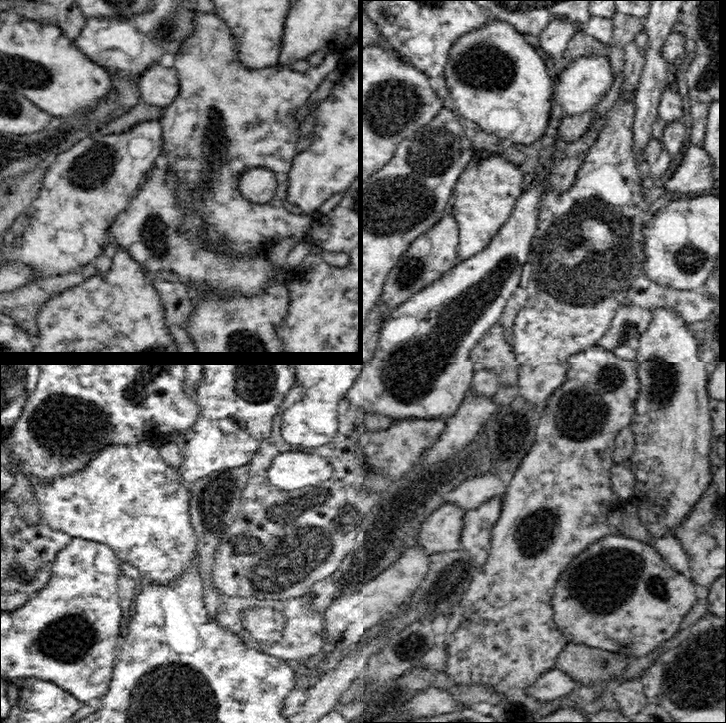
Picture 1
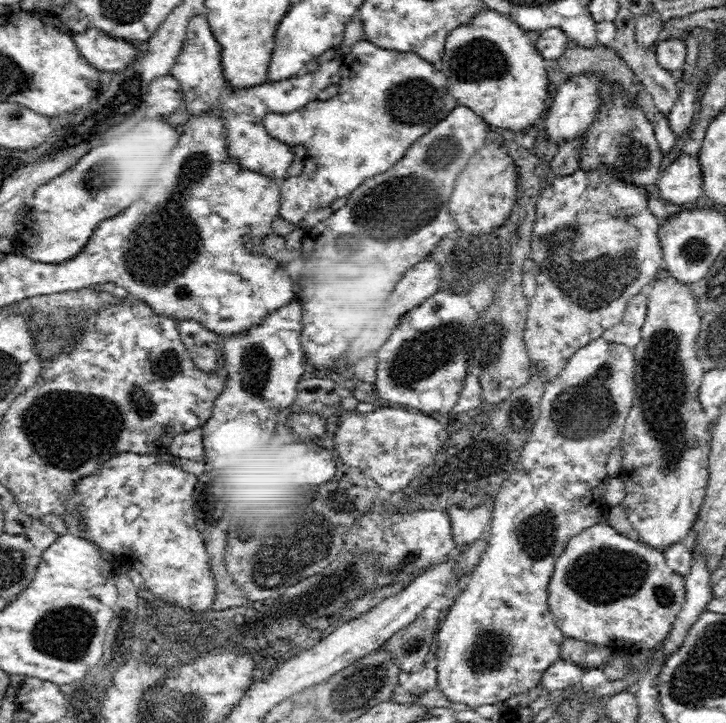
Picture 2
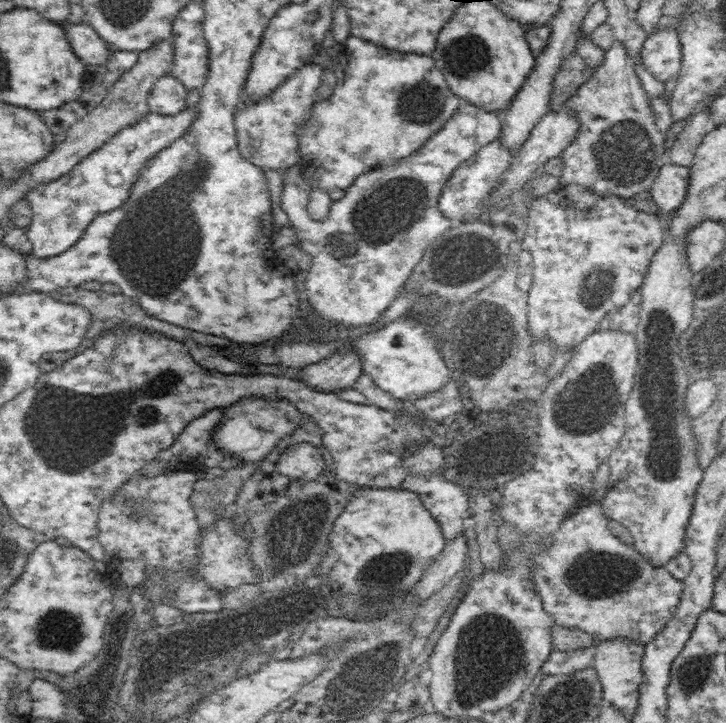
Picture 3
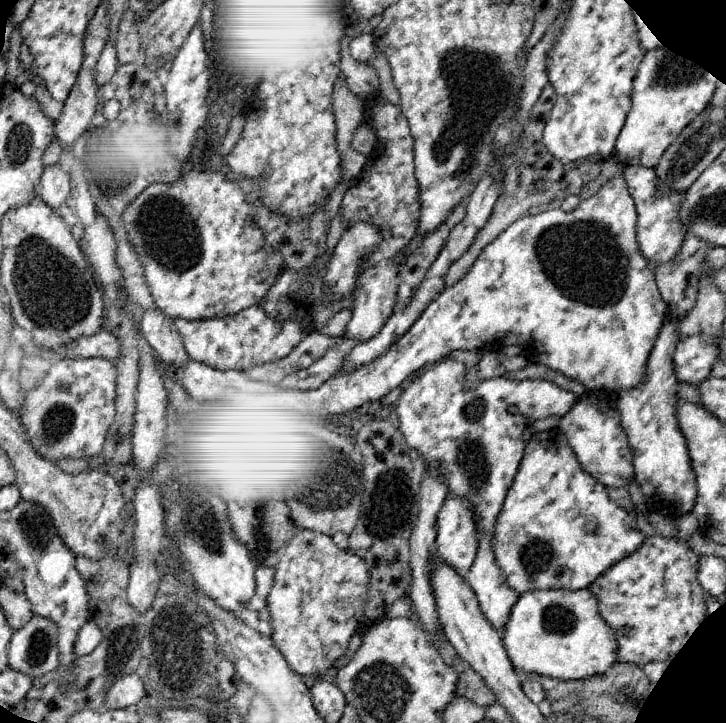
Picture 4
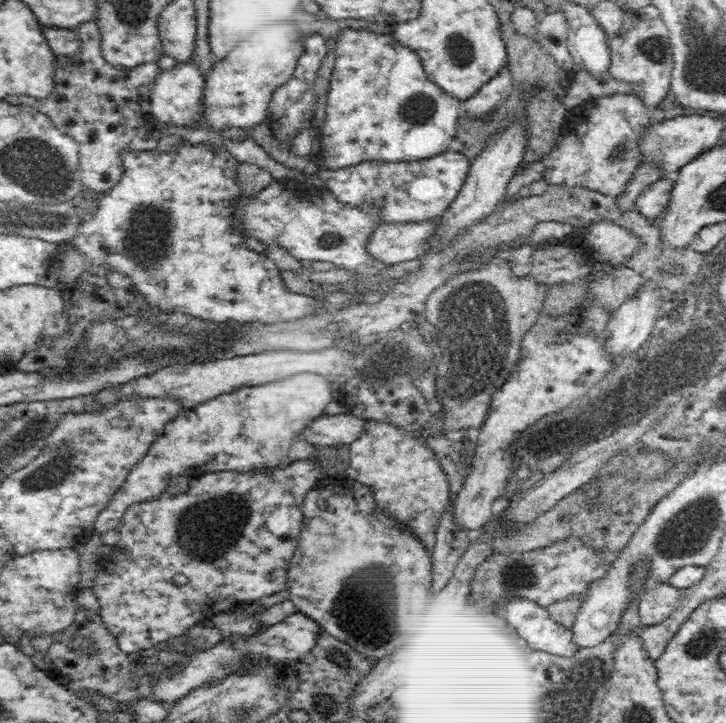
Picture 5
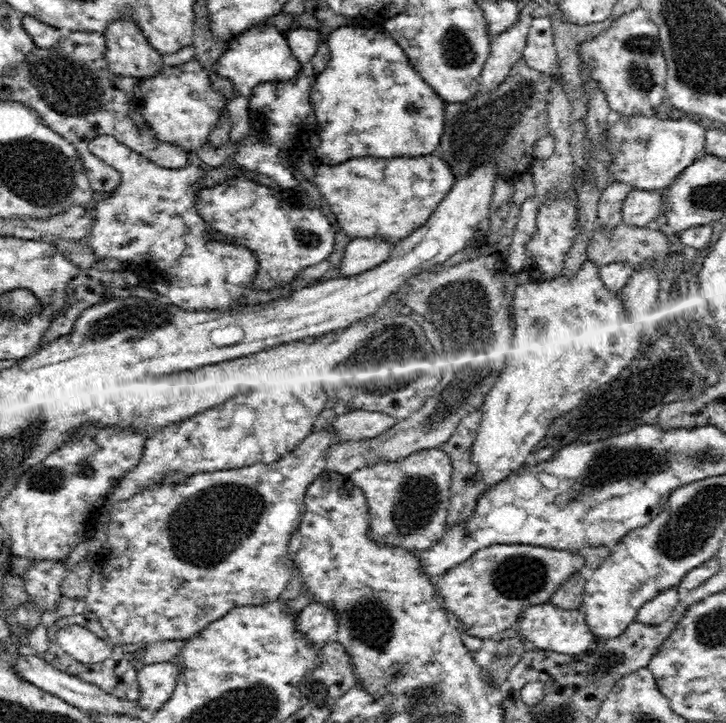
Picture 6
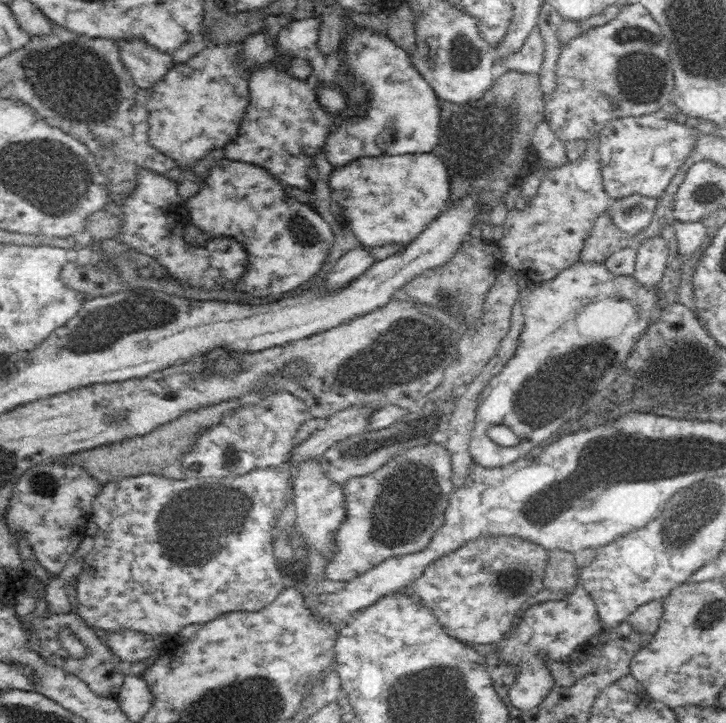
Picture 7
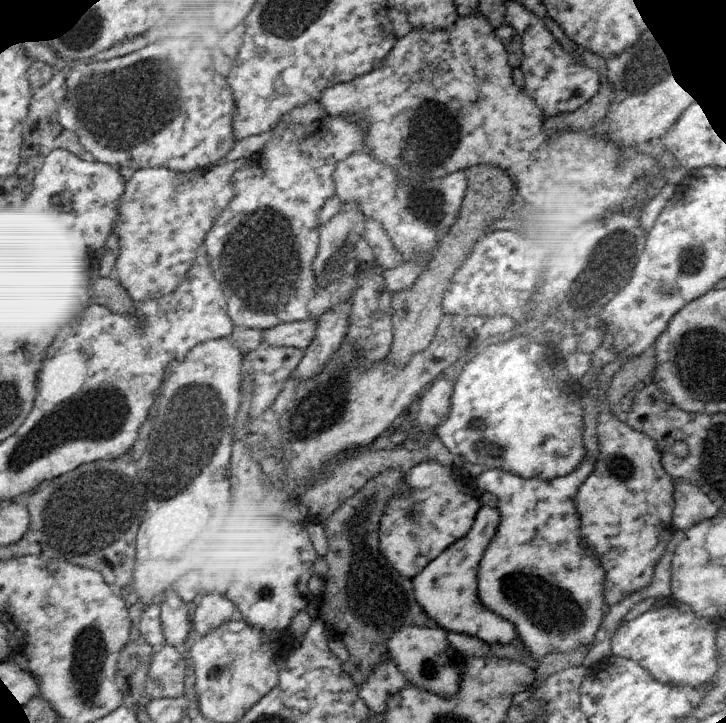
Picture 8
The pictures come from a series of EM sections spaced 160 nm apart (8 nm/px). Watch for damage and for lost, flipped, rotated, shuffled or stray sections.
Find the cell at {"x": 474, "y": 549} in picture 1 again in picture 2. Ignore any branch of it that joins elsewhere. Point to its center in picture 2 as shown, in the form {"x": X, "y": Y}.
{"x": 468, "y": 524}

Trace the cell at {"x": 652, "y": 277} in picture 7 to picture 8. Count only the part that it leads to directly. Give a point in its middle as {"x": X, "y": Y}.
{"x": 175, "y": 625}

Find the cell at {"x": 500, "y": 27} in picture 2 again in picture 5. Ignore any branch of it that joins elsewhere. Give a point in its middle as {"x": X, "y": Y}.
{"x": 458, "y": 37}

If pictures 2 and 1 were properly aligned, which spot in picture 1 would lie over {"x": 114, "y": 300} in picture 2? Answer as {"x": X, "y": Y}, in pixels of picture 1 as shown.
{"x": 109, "y": 290}

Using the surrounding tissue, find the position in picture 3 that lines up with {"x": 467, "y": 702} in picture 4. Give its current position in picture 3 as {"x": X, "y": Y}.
{"x": 580, "y": 79}

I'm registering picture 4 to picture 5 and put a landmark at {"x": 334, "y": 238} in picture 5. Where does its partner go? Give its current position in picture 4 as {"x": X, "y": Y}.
{"x": 480, "y": 410}

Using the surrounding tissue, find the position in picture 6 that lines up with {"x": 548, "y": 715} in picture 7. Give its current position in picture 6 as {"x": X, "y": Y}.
{"x": 553, "y": 714}

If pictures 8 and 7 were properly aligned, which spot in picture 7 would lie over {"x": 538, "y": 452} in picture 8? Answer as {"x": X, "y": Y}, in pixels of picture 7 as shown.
{"x": 257, "y": 196}

